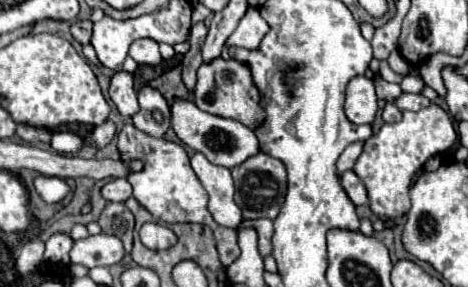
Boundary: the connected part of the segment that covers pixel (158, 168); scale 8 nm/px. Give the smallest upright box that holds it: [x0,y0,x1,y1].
[117,122,239,266]

